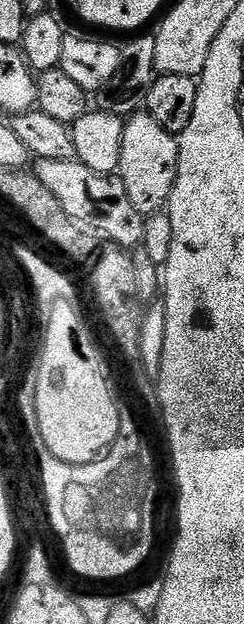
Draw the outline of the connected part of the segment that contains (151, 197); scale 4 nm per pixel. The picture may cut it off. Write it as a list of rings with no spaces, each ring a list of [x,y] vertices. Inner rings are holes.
[[[140,113],[124,122],[121,161],[117,174],[125,185],[125,193],[129,193],[129,201],[133,201],[137,213],[146,217],[160,214],[166,208],[177,177],[178,164],[178,138],[161,129],[161,125],[157,125],[151,115]]]

